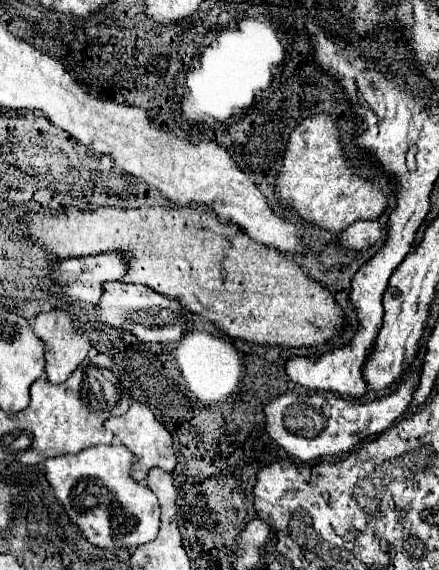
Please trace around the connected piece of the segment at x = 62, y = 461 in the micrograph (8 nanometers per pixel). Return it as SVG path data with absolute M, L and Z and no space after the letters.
M123 444L93 446L73 456L45 460L45 478L65 514L89 544L101 550L137 548L155 540L159 532L159 504L145 484L131 478L133 454Z

